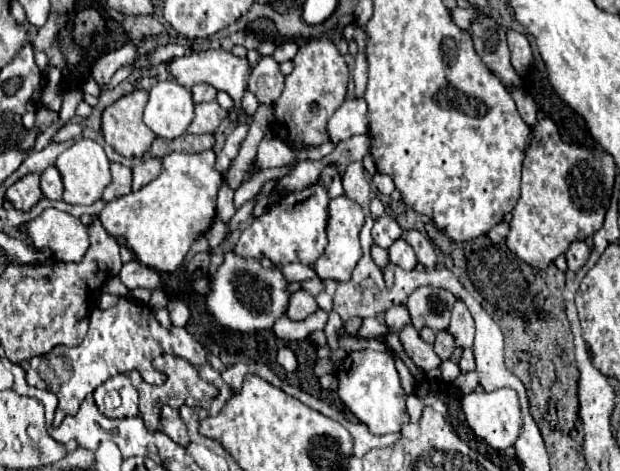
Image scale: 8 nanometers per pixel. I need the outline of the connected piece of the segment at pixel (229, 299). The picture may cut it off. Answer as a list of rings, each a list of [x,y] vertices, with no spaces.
[[[232,251],[224,255],[224,263],[212,277],[212,291],[206,295],[208,313],[222,325],[240,333],[256,333],[272,329],[278,317],[286,315],[288,291],[284,275],[278,267],[264,269],[254,259],[234,257]]]

